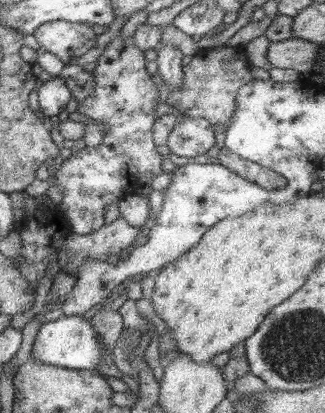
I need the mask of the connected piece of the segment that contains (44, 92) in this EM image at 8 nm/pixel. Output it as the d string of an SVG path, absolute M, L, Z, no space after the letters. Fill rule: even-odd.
M52 77L43 82L37 89L37 99L40 105L40 111L43 115L51 117L59 115L66 109L69 99L71 99L71 90L65 85L61 78Z

